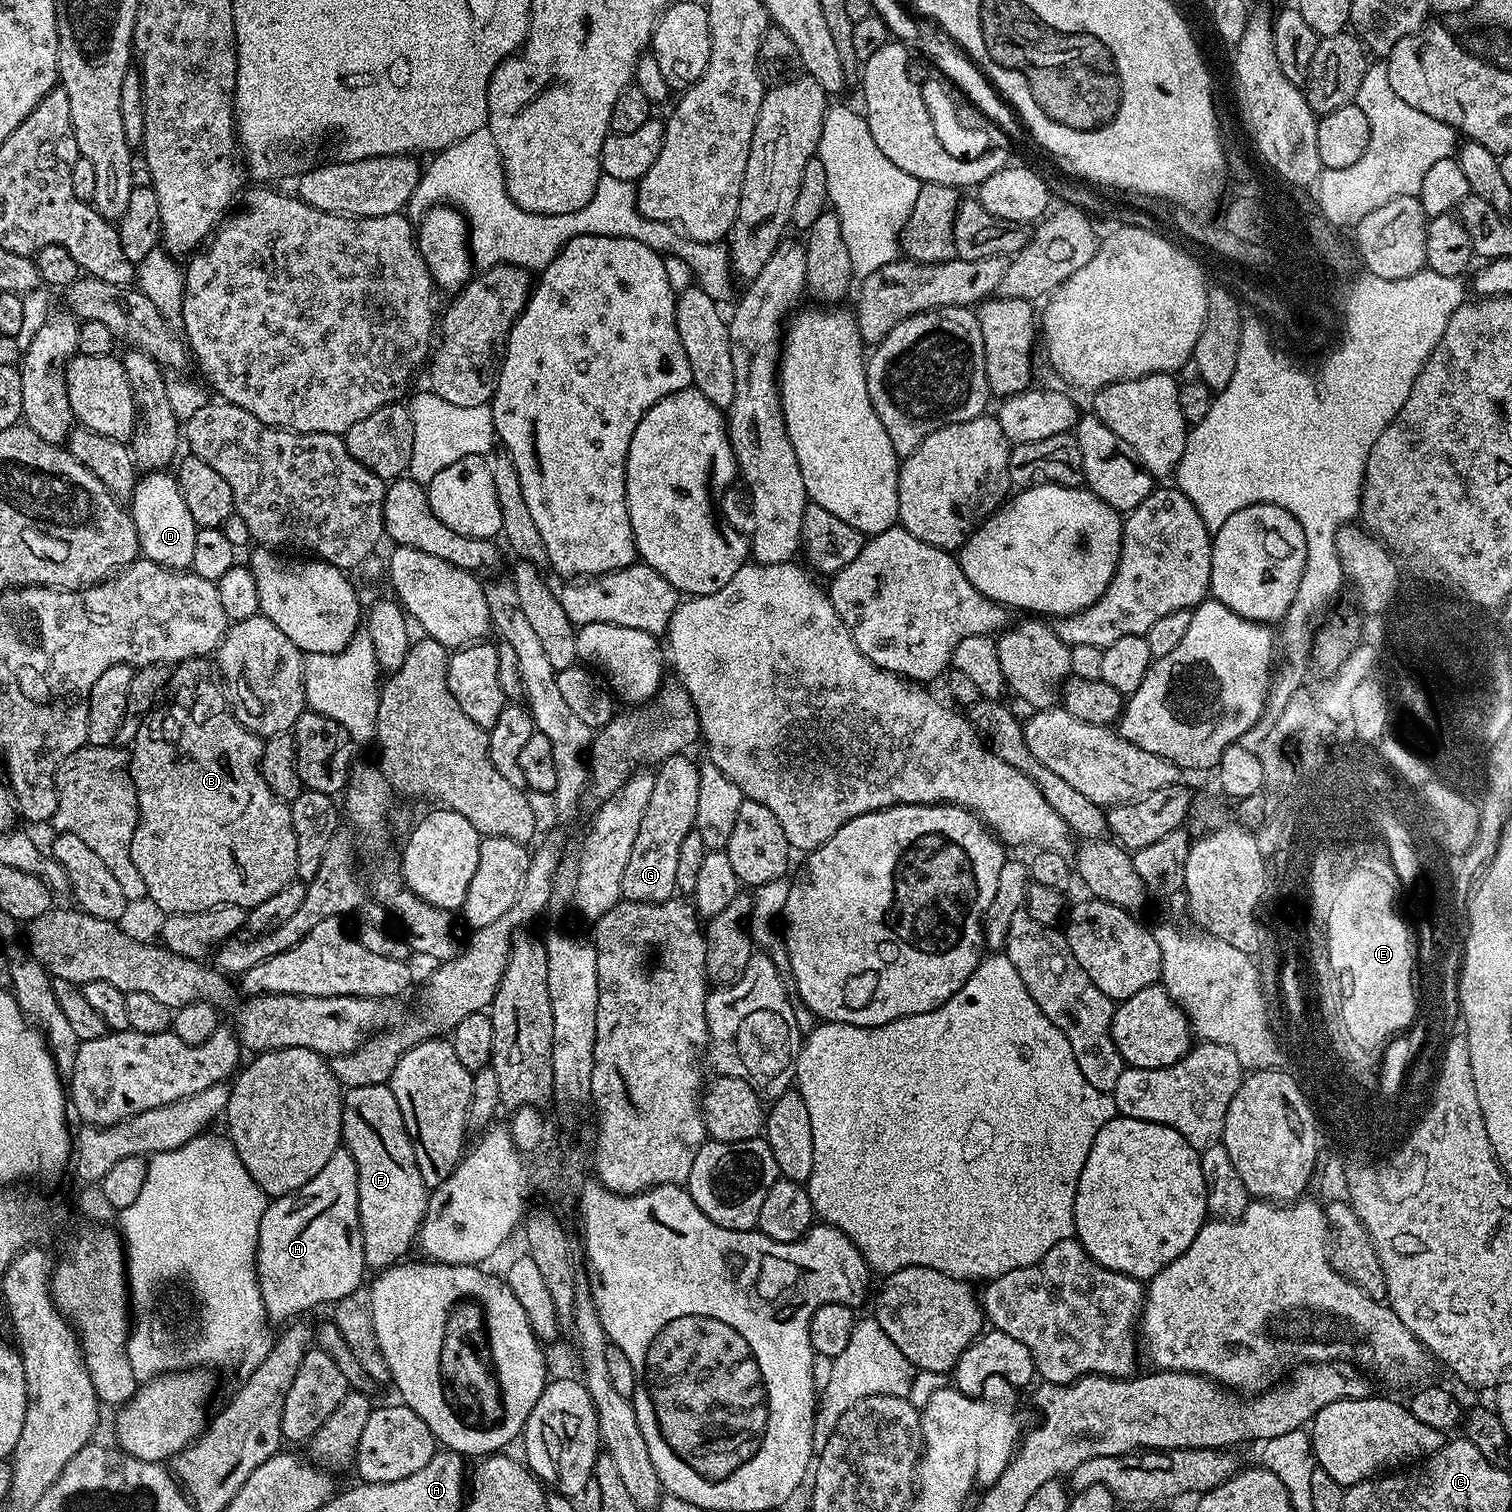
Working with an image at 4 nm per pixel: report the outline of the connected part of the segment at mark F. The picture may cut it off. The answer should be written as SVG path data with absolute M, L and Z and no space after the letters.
M388 1084L374 1086L358 1086L344 1092L344 1109L342 1110L343 1147L354 1158L358 1170L358 1206L360 1225L362 1226L362 1250L364 1263L369 1269L383 1270L401 1263L404 1256L417 1243L420 1235L420 1224L428 1213L428 1197L430 1189L422 1182L422 1170L418 1170L418 1162L414 1158L414 1146L410 1134L406 1130L406 1122L402 1118L402 1110L398 1106L398 1098L394 1098Z

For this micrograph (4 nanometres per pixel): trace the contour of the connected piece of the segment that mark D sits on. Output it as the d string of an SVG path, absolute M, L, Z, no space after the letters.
M171 471L144 472L136 481L130 501L132 521L138 534L140 551L143 559L154 562L163 568L173 570L191 569L194 562L194 534L197 527L194 518L190 518L190 510L186 506L186 498L182 498L182 490L178 486L175 475Z

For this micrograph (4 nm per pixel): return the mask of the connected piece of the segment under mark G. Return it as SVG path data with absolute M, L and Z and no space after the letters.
M684 754L671 756L658 765L650 804L642 817L642 826L638 826L638 838L634 838L630 862L626 862L626 870L622 870L620 894L623 899L657 904L677 895L678 846L682 846L682 838L686 838L686 834L694 831L698 814L700 769L697 761L686 757Z

